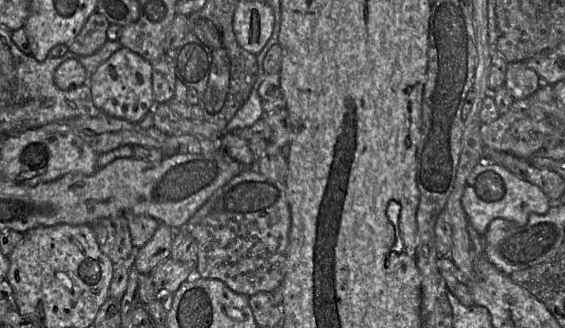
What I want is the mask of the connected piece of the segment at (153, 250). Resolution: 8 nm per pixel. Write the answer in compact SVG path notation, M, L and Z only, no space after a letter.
M160 223L152 238L135 251L133 266L139 274L149 274L158 264L170 258L175 231Z

